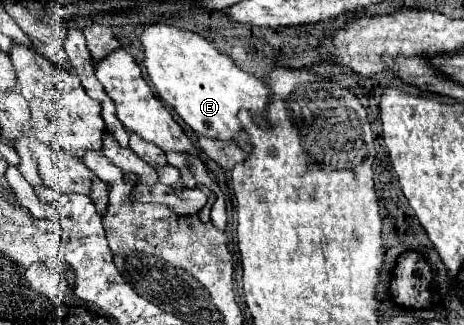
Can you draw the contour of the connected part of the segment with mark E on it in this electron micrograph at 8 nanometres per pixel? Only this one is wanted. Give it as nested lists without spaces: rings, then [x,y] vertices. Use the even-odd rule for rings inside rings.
[[[154,22],[144,26],[140,42],[144,48],[144,66],[158,96],[170,104],[196,134],[234,140],[234,134],[242,130],[238,122],[240,108],[258,116],[264,114],[270,94],[266,84],[236,68],[230,56],[222,56],[212,42],[200,34],[184,32],[174,24]]]

